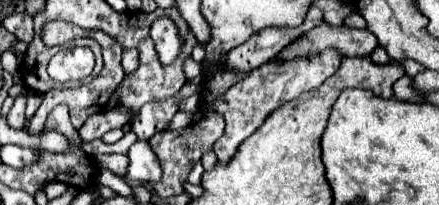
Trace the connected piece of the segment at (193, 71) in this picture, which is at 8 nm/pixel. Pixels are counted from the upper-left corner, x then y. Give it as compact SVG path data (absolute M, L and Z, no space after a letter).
M188 56L188 58L184 60L184 74L186 74L186 78L188 78L188 80L192 80L194 76L202 74L202 64L200 64L200 62L196 62L192 56Z

